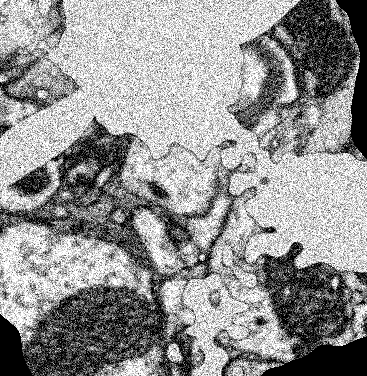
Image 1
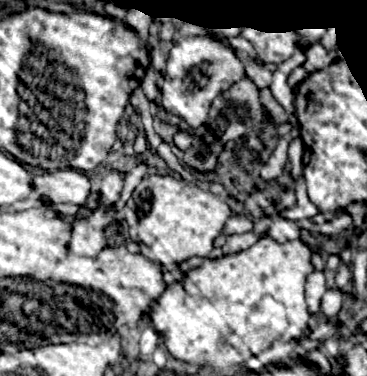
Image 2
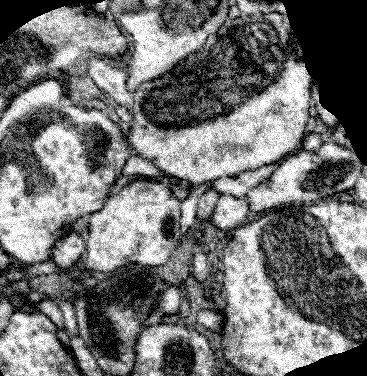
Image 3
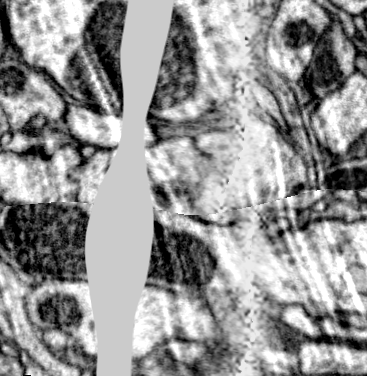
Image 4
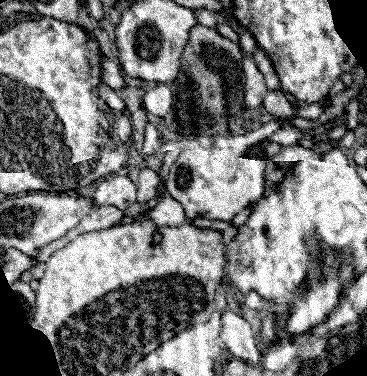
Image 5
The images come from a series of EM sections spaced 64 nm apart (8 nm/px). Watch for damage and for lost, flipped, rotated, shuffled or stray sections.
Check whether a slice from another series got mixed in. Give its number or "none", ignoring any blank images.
none

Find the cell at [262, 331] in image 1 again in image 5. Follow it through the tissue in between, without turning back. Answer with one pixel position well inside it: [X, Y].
[109, 299]

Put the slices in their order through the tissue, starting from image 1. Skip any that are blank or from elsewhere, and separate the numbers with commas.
1, 3, 5, 2, 4

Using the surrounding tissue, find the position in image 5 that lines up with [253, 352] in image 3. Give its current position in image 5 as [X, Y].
[76, 47]

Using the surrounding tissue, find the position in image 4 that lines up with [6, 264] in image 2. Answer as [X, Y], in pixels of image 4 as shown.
[28, 188]

